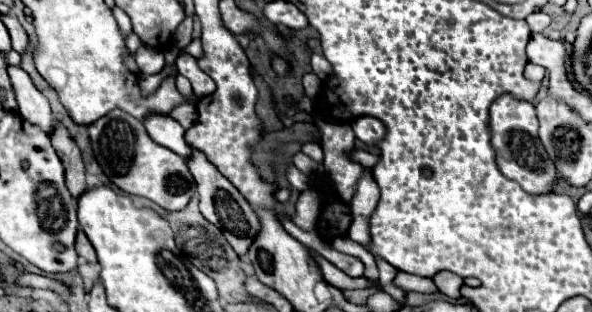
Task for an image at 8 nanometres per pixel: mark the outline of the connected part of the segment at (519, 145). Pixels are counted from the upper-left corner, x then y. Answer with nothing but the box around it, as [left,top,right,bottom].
[490,94,558,194]

